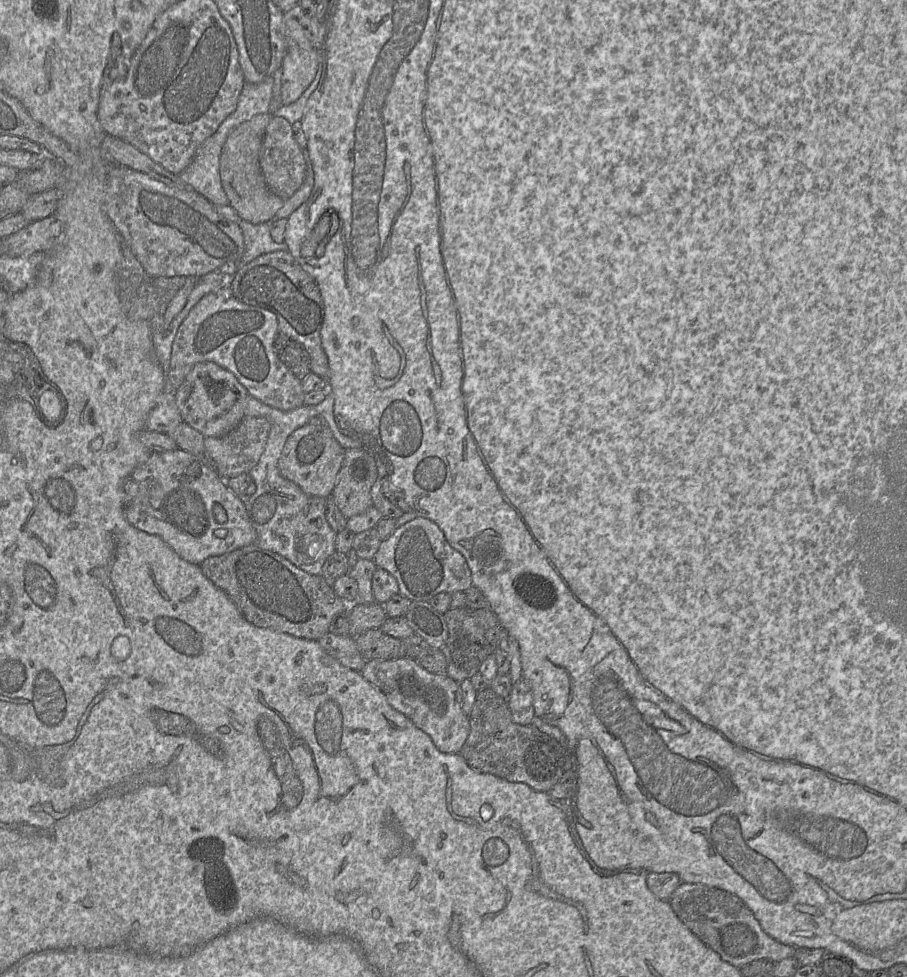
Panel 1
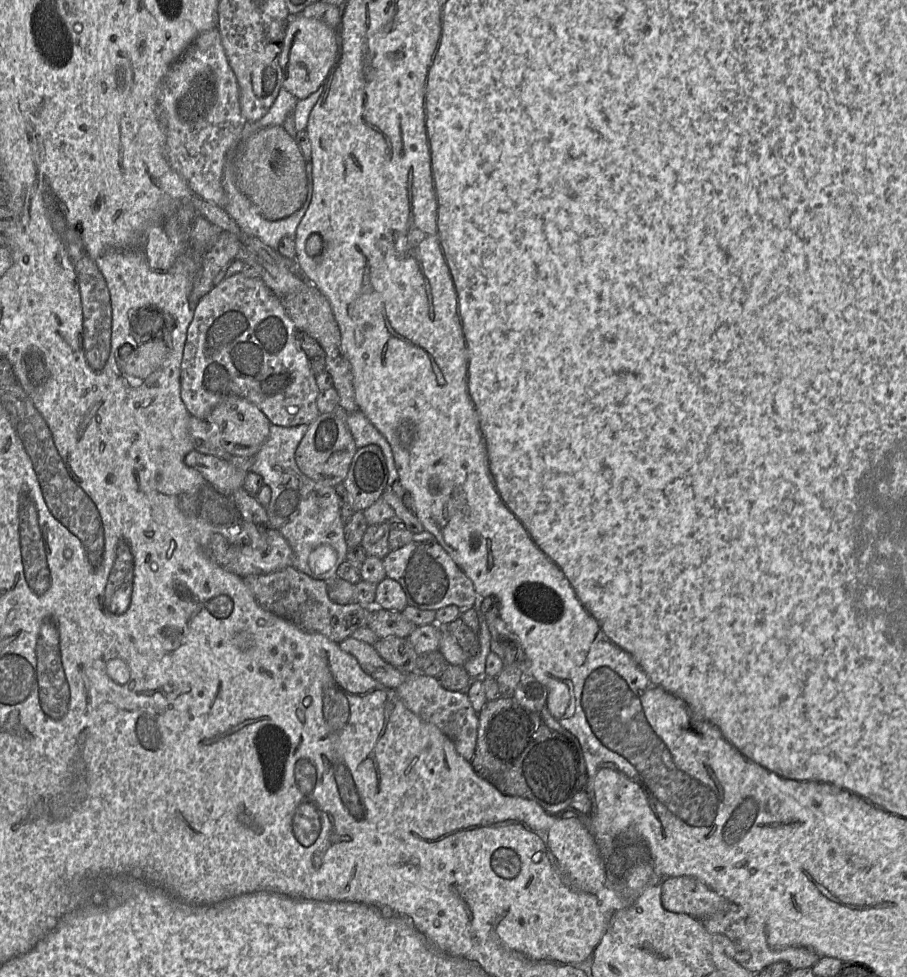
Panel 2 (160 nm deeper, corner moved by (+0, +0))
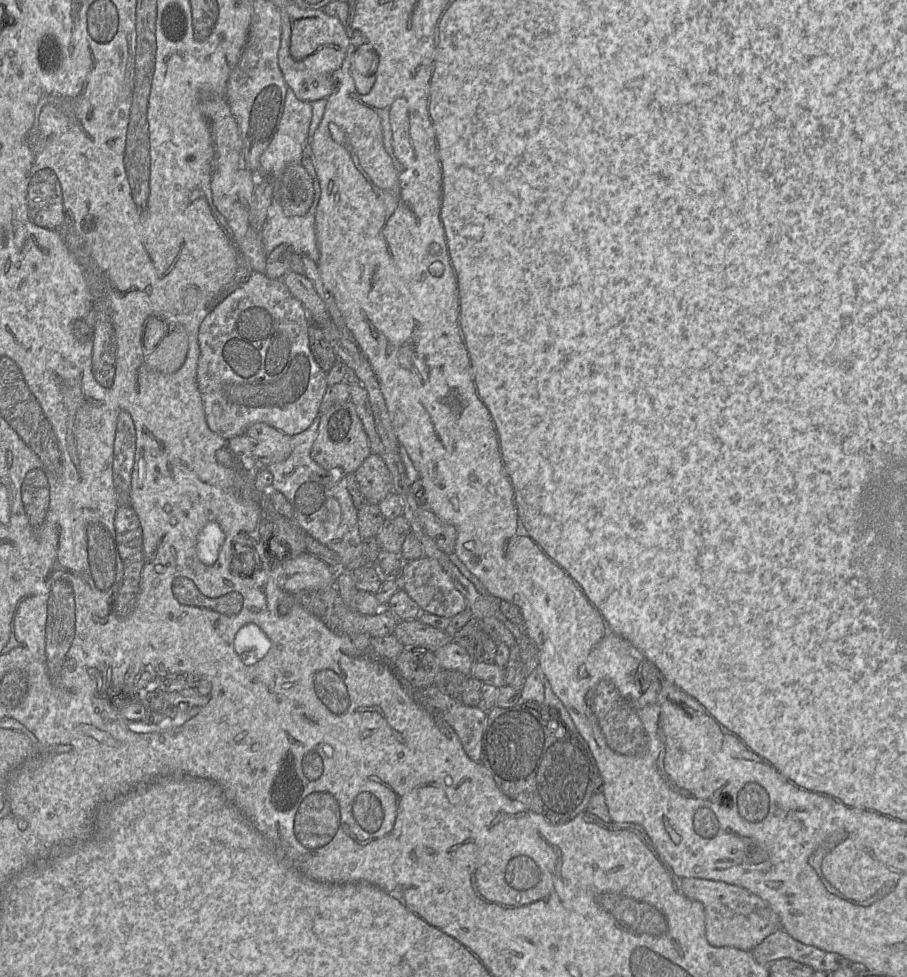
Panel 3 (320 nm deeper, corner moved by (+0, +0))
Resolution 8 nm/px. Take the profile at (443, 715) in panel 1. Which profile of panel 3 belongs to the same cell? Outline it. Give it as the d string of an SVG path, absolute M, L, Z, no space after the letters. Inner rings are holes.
M460 702L442 712L445 721L458 736L466 755L475 762L481 760L487 712L479 707L470 707Z

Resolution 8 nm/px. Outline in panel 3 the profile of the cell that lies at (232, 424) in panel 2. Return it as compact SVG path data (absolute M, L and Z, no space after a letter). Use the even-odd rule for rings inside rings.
M266 423L252 424L245 435L253 442L253 456L259 467L282 462L291 453L291 437Z

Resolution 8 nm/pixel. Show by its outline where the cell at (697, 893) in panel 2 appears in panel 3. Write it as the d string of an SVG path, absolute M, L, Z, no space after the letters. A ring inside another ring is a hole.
M692 877L682 878L681 881L684 894L704 907L706 939L712 946L750 951L766 937L782 929L778 915L769 905L743 887Z

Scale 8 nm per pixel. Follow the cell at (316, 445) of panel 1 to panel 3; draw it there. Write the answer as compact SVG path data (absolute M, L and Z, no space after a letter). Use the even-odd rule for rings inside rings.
M347 400L331 407L321 415L317 436L311 449L311 458L322 468L329 471L342 471L354 474L363 461L372 453L368 437L355 405Z

